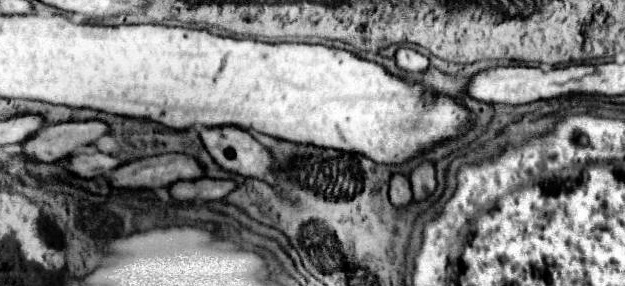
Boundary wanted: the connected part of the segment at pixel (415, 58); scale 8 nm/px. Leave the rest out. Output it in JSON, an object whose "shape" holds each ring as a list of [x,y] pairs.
{"shape":[[[401,47],[395,57],[397,57],[397,65],[409,73],[425,73],[429,67],[429,59],[423,57],[421,53],[413,51],[413,49]]]}

